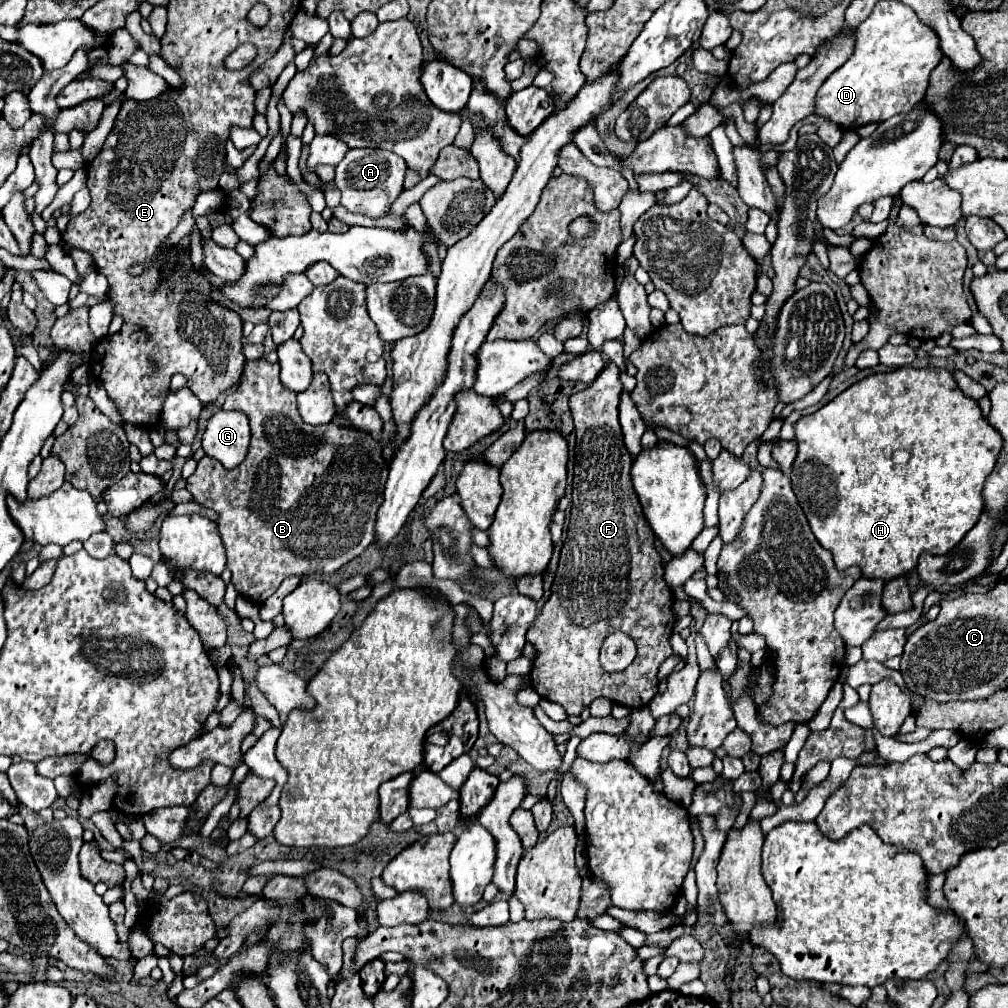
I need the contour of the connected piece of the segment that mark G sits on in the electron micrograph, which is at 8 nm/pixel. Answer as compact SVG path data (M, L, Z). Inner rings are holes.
M219 410L209 418L203 434L203 450L219 460L225 468L235 468L243 462L251 440L249 418L239 410Z

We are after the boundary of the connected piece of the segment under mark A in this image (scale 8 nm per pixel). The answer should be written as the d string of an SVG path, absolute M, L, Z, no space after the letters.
M361 148L361 150L349 150L345 158L335 166L333 184L341 190L341 204L349 212L363 214L377 220L389 216L391 204L403 192L405 174L407 174L407 164L395 152Z

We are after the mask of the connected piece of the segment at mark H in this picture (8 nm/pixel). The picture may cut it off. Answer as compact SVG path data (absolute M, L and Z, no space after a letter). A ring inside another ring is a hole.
M903 366L903 368L891 370L891 372L871 374L863 380L855 382L853 386L849 386L845 392L835 396L829 404L825 404L817 412L813 412L809 416L801 416L793 424L793 428L795 428L795 440L797 440L799 452L797 452L797 458L791 468L791 482L793 482L793 492L799 500L799 506L805 510L805 516L809 520L809 526L811 526L815 538L819 540L819 544L823 548L831 550L837 570L843 572L849 566L859 566L861 574L865 578L881 578L885 582L893 580L897 576L911 574L917 566L917 558L921 552L945 554L945 552L951 552L963 540L963 536L977 524L977 520L983 512L981 486L983 486L985 478L989 476L989 472L993 470L997 454L1001 450L1001 434L983 418L979 404L961 392L961 388L957 386L951 372L943 370L943 368L921 368L919 370L919 368ZM895 450L907 450L911 454L909 462L895 464L891 460L891 454Z

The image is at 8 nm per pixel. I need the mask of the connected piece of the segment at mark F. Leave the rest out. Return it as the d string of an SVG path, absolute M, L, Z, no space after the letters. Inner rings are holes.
M607 362L601 374L583 390L569 398L569 408L575 422L577 446L573 464L573 500L567 538L563 542L559 568L551 586L551 596L543 606L537 622L529 628L527 642L537 648L531 670L531 686L541 696L565 708L567 714L581 714L581 706L605 696L629 708L647 706L657 694L657 670L661 662L673 656L669 636L673 632L673 592L663 580L661 556L655 550L655 534L643 518L637 494L631 486L631 462L619 426L619 402L623 386L619 382L621 370ZM613 632L625 632L635 640L637 656L623 672L605 672L599 664L599 648Z

